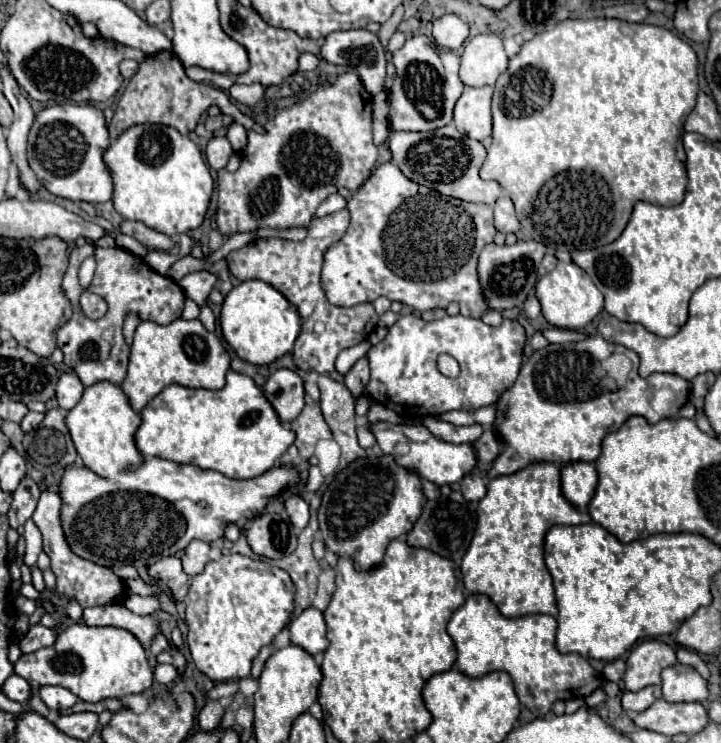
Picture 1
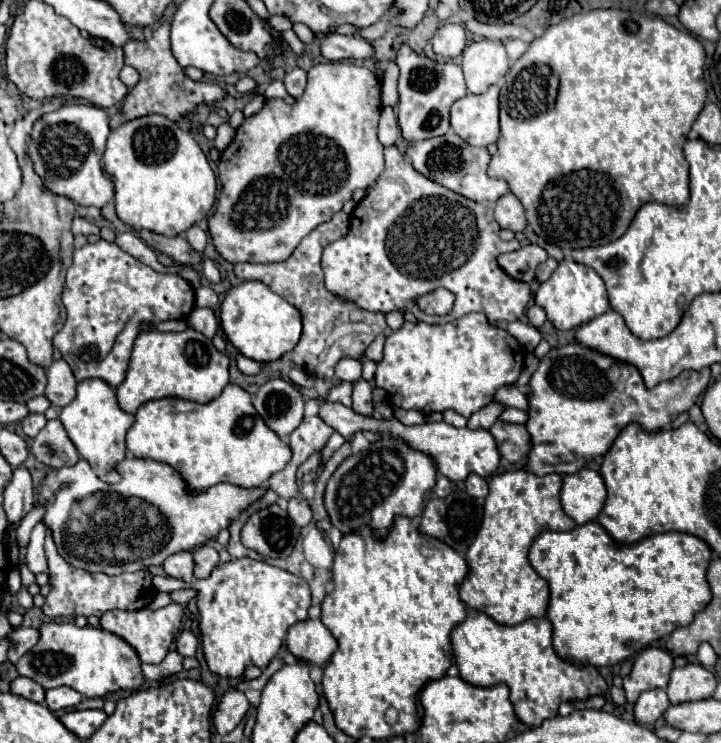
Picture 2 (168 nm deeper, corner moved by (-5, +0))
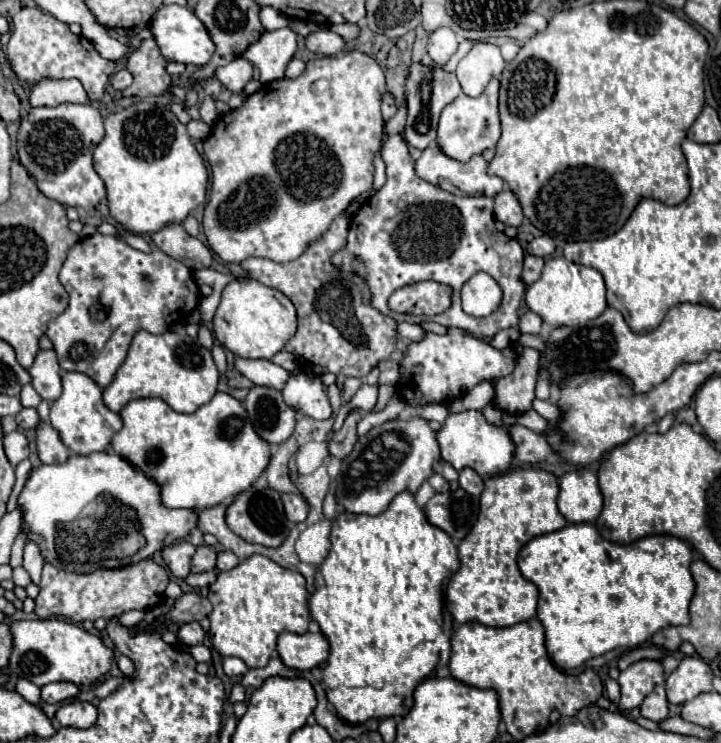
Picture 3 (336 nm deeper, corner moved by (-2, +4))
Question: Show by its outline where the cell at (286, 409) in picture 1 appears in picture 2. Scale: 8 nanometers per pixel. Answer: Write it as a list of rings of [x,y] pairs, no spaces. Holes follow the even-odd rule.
[[[280,378],[260,386],[260,390],[252,396],[252,404],[266,426],[280,438],[294,432],[304,416],[304,400],[300,390],[292,382]]]

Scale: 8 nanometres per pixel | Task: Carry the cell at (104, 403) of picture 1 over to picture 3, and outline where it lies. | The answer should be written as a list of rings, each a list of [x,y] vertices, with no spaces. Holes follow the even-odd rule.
[[[63,372],[63,394],[51,404],[51,426],[61,434],[67,448],[79,456],[89,456],[93,452],[105,452],[111,446],[113,436],[121,430],[123,420],[119,414],[111,412],[103,402],[103,390],[81,372]]]

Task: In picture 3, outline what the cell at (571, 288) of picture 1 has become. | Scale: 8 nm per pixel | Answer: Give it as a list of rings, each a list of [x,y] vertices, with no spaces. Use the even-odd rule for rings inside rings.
[[[563,256],[547,258],[541,278],[527,288],[525,302],[529,310],[539,312],[539,316],[551,326],[567,326],[567,324],[587,324],[607,308],[605,302],[605,282],[599,270],[573,264],[569,268],[569,260]]]

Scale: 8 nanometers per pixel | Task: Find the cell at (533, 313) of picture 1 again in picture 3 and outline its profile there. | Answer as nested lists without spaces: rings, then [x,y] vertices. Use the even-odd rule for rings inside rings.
[[[525,312],[519,320],[519,330],[525,332],[525,334],[539,334],[541,332],[541,316],[535,314],[535,312]]]

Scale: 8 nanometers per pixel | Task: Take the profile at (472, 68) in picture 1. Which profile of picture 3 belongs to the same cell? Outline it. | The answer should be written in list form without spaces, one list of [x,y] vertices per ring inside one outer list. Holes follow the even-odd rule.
[[[475,42],[469,54],[457,64],[457,78],[467,96],[479,96],[491,78],[499,78],[505,68],[505,60],[495,44]]]

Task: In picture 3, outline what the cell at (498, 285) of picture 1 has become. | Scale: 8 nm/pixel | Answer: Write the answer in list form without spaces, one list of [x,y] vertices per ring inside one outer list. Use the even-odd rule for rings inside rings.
[[[539,236],[539,238],[535,238],[533,242],[529,242],[527,252],[545,258],[545,256],[549,256],[549,254],[555,252],[555,244],[553,244],[553,240],[551,240],[549,236]]]

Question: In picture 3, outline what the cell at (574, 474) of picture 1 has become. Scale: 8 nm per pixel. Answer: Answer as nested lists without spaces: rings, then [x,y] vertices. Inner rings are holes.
[[[585,468],[565,472],[559,480],[559,512],[573,522],[595,522],[603,508],[597,476]]]

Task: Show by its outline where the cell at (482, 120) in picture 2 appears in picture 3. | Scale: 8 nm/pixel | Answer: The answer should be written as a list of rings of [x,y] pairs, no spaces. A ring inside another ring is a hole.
[[[491,80],[485,92],[477,98],[459,94],[451,104],[447,104],[439,118],[439,146],[443,152],[455,160],[467,162],[471,156],[481,154],[487,148],[495,148],[501,128],[499,128],[499,112],[497,112],[497,96],[499,96],[499,80]]]

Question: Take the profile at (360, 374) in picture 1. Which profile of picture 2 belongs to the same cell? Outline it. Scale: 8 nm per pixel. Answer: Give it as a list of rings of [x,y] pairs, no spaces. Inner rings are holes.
[[[366,380],[354,382],[354,394],[352,394],[352,410],[362,416],[372,416],[374,404],[372,404],[372,388]]]

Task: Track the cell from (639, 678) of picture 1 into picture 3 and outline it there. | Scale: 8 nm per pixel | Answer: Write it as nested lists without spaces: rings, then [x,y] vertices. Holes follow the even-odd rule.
[[[639,660],[631,664],[627,670],[621,672],[619,676],[619,686],[621,686],[621,710],[633,710],[637,708],[643,698],[657,686],[665,682],[665,670],[661,660]]]

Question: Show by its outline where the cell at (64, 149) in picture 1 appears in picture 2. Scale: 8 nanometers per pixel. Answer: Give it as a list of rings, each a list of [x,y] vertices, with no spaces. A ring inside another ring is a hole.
[[[70,104],[44,114],[34,122],[32,140],[28,144],[34,172],[42,178],[46,188],[58,196],[66,196],[80,206],[106,206],[114,198],[114,184],[102,170],[102,152],[108,134],[108,116],[98,106]]]

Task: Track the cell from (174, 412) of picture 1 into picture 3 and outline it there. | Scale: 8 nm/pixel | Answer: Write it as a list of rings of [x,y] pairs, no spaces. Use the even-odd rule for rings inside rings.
[[[217,392],[193,414],[175,412],[159,398],[139,398],[121,412],[123,428],[113,436],[113,450],[161,484],[167,508],[205,510],[233,500],[269,466],[271,446],[255,432],[247,410],[231,394]]]

